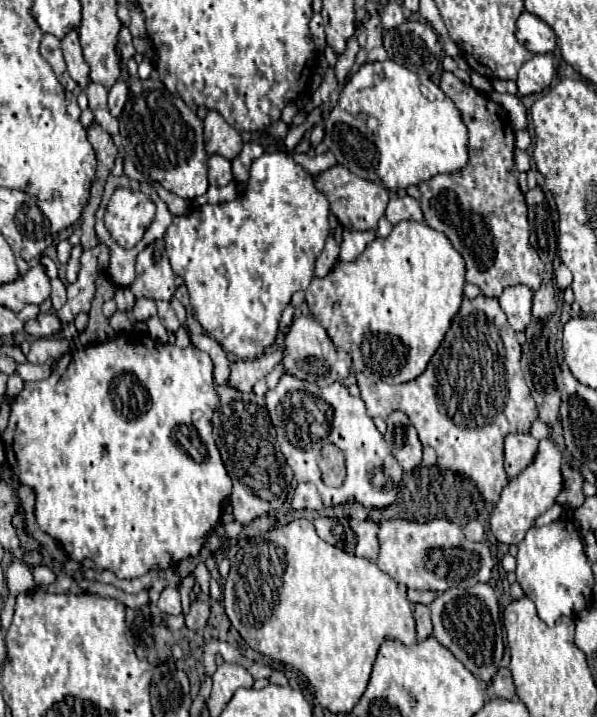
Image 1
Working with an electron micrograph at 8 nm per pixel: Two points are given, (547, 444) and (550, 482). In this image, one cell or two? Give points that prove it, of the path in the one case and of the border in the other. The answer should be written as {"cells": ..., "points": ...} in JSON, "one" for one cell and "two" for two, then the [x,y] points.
{"cells":"one","points":[[549,463]]}

